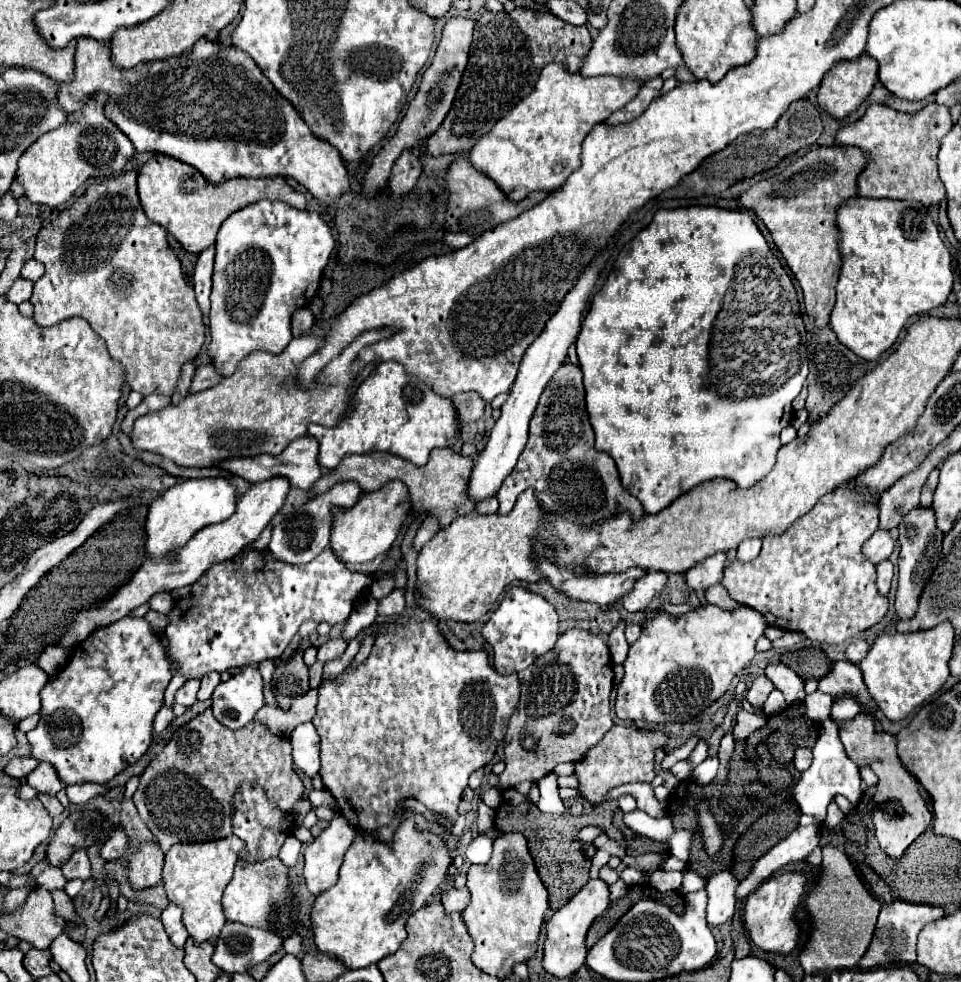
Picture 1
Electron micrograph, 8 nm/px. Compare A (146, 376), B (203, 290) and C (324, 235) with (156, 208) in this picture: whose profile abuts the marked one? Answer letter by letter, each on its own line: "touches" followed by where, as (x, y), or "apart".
A: touches (142, 206)
B: touches (205, 249)
C: touches (253, 203)

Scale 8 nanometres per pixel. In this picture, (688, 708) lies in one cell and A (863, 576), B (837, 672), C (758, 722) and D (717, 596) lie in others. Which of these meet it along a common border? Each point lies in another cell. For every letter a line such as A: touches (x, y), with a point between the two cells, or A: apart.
A: touches (757, 612)
B: apart
C: apart
D: touches (722, 607)

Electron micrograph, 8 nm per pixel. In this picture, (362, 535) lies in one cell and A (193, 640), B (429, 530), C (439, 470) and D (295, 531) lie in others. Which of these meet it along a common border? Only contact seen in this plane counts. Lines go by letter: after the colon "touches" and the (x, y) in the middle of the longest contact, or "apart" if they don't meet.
A: touches (335, 555)
B: apart
C: touches (402, 483)
D: touches (333, 516)

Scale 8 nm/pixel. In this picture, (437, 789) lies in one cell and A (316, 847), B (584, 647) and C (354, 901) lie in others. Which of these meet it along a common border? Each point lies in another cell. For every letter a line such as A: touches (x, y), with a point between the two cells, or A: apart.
A: touches (348, 822)
B: touches (515, 707)
C: touches (381, 840)

